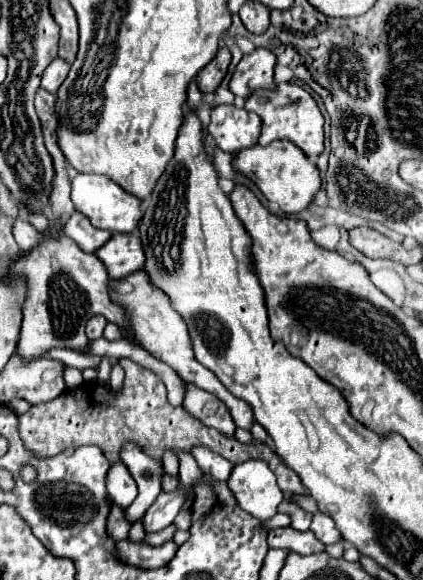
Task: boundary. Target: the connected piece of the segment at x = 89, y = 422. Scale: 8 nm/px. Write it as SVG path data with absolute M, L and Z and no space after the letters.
M121 358L119 364L125 370L125 380L121 390L111 390L109 386L97 380L85 382L83 386L75 388L71 394L65 392L55 400L41 406L33 406L27 414L19 416L21 438L25 440L25 446L37 452L37 456L53 456L67 448L97 444L105 452L105 458L111 464L121 462L121 450L127 442L137 444L147 456L155 460L161 460L167 450L179 454L179 452L191 452L195 446L205 446L233 464L241 464L257 458L265 460L273 470L273 474L277 476L277 484L281 486L283 492L305 494L299 476L291 468L287 468L267 444L253 442L247 446L233 438L219 436L217 430L205 428L197 418L187 414L183 408L173 408L167 402L165 384L155 372L139 366L131 358Z

